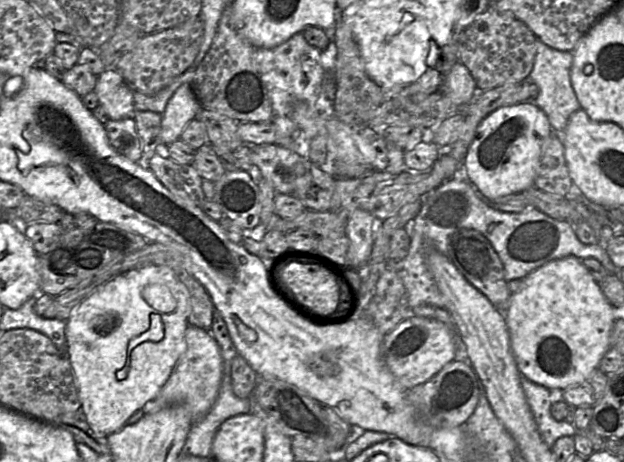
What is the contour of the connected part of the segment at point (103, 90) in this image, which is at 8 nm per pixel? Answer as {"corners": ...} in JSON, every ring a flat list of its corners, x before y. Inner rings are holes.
{"corners":[[105,69,97,76,94,92,110,120,121,120,134,114,133,91,116,69]]}

